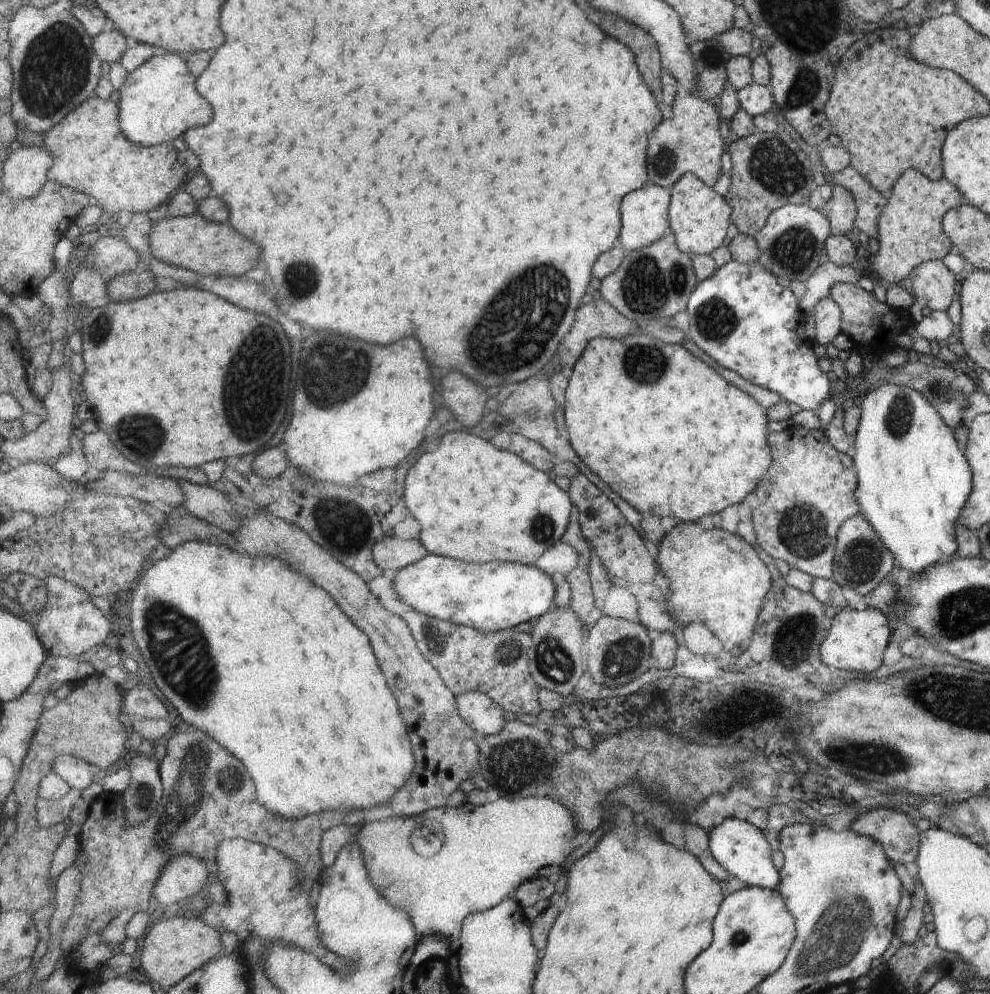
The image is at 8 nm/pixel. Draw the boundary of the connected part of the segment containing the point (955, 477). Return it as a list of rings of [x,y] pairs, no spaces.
[[[883,384],[866,394],[859,407],[861,410],[859,423],[854,437],[851,439],[851,453],[853,464],[852,469],[856,477],[856,488],[853,492],[853,499],[859,506],[860,516],[869,524],[877,539],[887,548],[892,558],[897,562],[897,567],[909,573],[911,577],[917,577],[925,570],[939,565],[947,560],[951,561],[956,556],[955,528],[957,518],[961,515],[962,507],[971,491],[971,472],[966,457],[961,447],[955,441],[952,431],[941,421],[937,412],[930,406],[927,400],[923,399],[917,392],[908,387]]]

